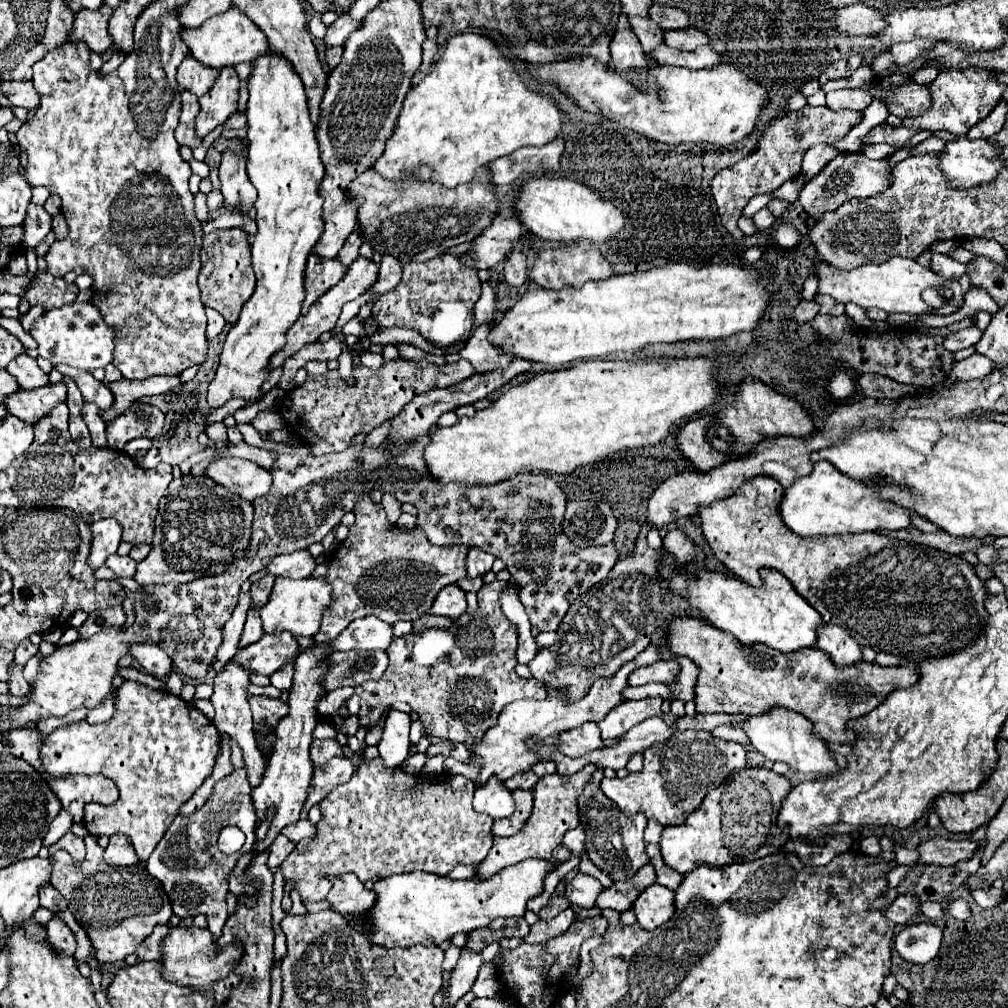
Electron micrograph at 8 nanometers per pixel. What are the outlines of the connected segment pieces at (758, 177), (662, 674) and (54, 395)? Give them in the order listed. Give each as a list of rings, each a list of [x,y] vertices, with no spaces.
[[[807,105],[799,111],[789,111],[787,115],[769,121],[769,127],[763,129],[763,135],[757,143],[757,149],[751,155],[743,157],[733,167],[719,171],[711,181],[711,193],[715,197],[721,223],[729,231],[729,235],[733,237],[733,243],[741,245],[745,241],[745,233],[739,231],[737,219],[741,217],[741,213],[751,197],[775,191],[785,181],[797,177],[801,173],[803,155],[807,153],[809,147],[813,147],[815,143],[835,143],[835,141],[843,139],[853,125],[861,123],[861,119],[863,119],[863,113],[843,111],[843,109],[831,111],[829,107]]]
[[[667,659],[667,661],[657,661],[653,665],[645,665],[635,669],[629,675],[629,685],[631,687],[639,687],[639,685],[647,685],[647,683],[669,683],[677,677],[679,673],[679,663],[677,659]]]
[[[63,383],[45,385],[31,391],[17,391],[5,397],[5,409],[17,419],[35,425],[41,417],[45,417],[53,407],[67,399],[67,387]]]

